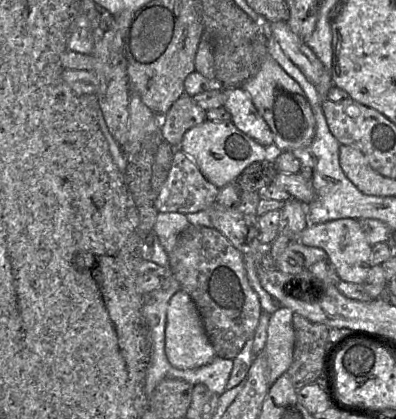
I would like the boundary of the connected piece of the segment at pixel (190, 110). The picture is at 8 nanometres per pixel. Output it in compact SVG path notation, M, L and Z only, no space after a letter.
M183 94L161 118L162 139L169 145L178 147L185 132L205 120L206 111L194 101L193 97Z

